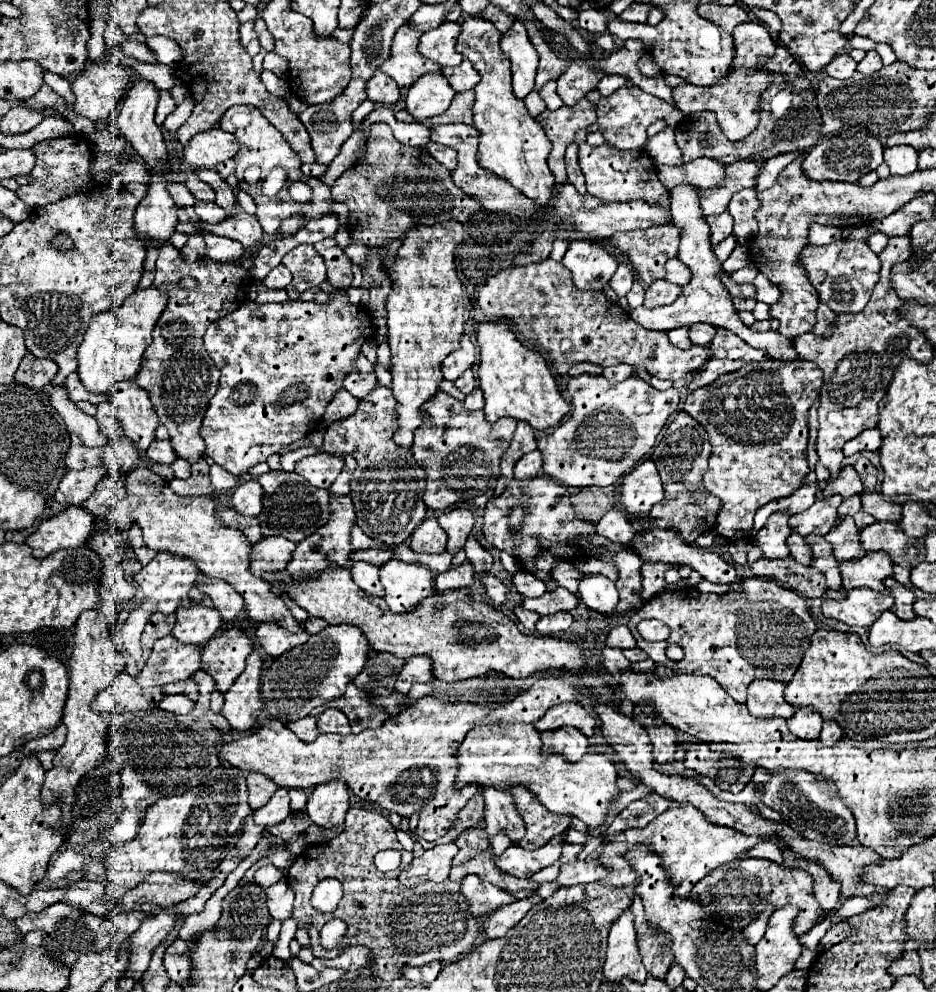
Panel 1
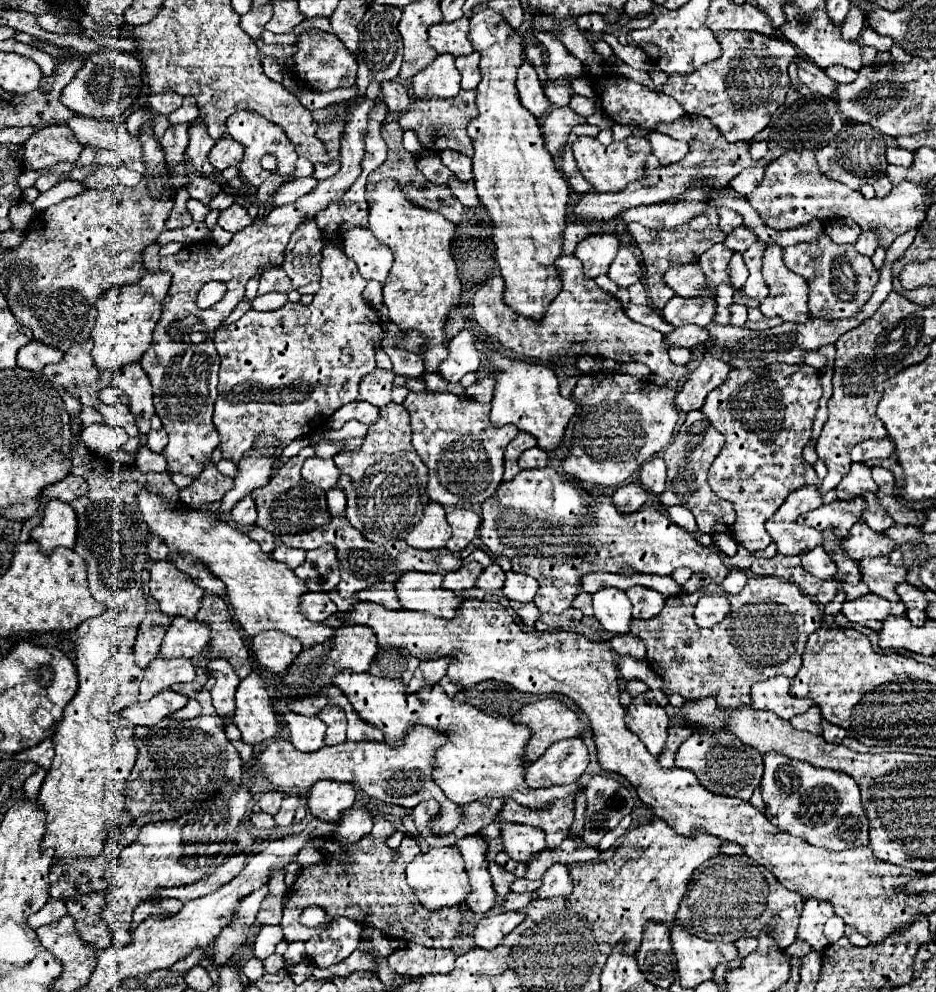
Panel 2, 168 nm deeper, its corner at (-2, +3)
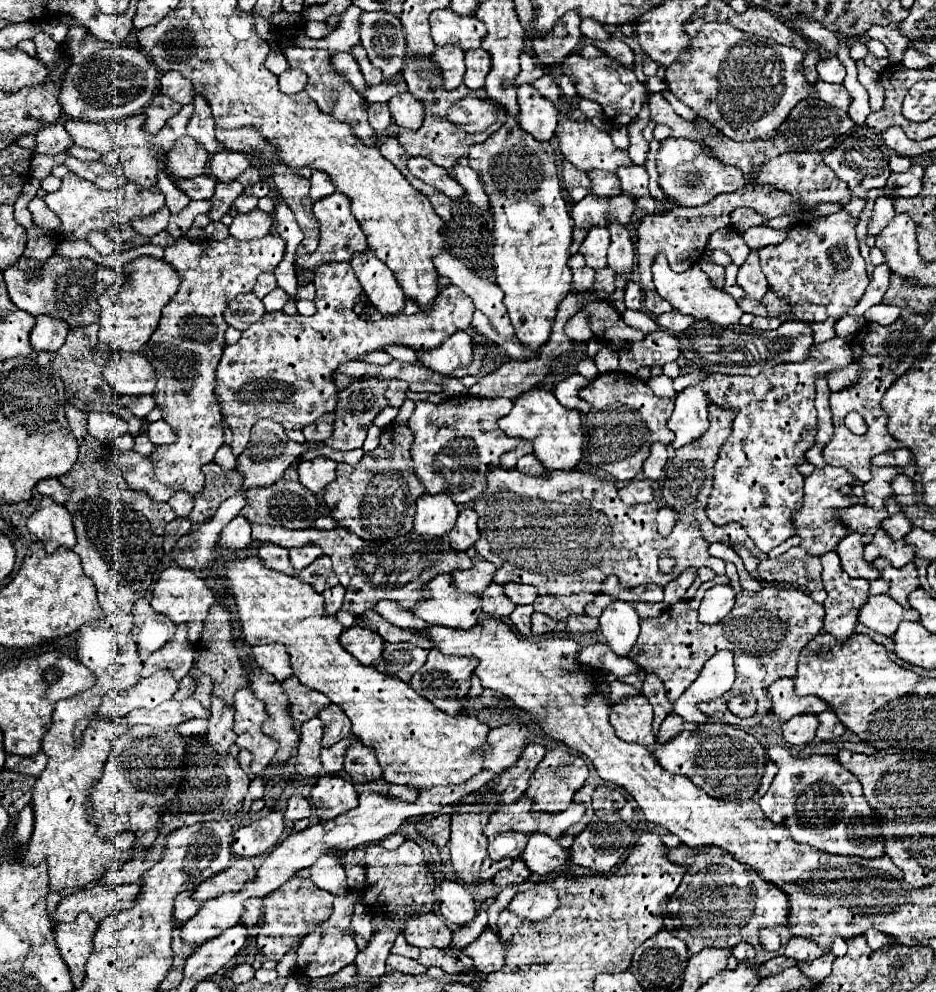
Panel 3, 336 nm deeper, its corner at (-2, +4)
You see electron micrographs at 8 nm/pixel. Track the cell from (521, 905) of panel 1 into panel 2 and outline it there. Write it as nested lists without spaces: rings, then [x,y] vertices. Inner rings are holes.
[[[506,911],[506,913],[498,913],[498,915],[490,915],[484,917],[474,931],[474,945],[482,947],[482,949],[496,949],[502,939],[512,933],[512,929],[516,925],[520,925],[524,921],[524,913],[516,913],[516,911]]]

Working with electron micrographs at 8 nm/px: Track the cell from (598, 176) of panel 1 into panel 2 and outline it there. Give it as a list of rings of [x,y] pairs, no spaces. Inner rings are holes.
[[[578,137],[572,143],[572,151],[580,173],[584,175],[586,181],[594,185],[594,189],[598,189],[600,193],[616,193],[622,191],[630,181],[636,181],[644,175],[642,169],[650,155],[650,141],[648,137],[626,137],[606,147],[594,137]]]

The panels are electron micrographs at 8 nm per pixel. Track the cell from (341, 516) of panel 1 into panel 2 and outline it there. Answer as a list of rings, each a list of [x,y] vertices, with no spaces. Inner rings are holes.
[[[324,545],[316,551],[308,551],[304,565],[294,569],[294,573],[308,585],[308,591],[332,591],[340,577],[336,549],[332,549],[332,545]]]

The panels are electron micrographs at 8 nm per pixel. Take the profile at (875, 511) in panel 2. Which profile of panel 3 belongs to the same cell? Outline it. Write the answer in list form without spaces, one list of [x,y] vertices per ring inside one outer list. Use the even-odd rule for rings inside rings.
[[[894,512],[894,514],[890,514],[888,518],[884,518],[882,520],[882,524],[880,524],[894,540],[900,540],[902,536],[906,536],[906,532],[912,528],[912,524],[906,520],[904,522],[904,512]]]

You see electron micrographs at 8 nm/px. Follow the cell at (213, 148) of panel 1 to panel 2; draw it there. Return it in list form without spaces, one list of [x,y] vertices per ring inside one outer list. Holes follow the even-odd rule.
[[[222,137],[212,147],[208,159],[214,165],[214,169],[222,171],[226,167],[238,167],[238,163],[242,161],[242,153],[244,153],[244,149],[240,143],[232,141],[230,137]]]

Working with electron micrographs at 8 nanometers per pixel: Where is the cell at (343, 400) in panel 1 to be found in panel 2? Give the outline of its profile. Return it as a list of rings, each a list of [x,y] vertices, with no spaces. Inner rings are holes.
[[[354,401],[354,403],[350,403],[350,405],[344,405],[342,409],[338,409],[332,417],[330,417],[330,421],[328,421],[328,427],[332,427],[332,429],[340,429],[346,421],[350,421],[350,419],[356,419],[356,421],[360,421],[360,423],[366,423],[366,425],[370,425],[370,423],[376,423],[378,421],[378,415],[380,415],[380,409],[376,409],[374,405],[370,405],[370,403],[366,403],[366,401]]]

